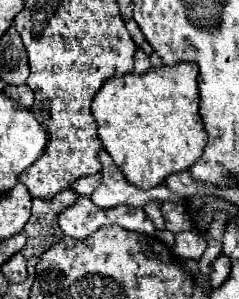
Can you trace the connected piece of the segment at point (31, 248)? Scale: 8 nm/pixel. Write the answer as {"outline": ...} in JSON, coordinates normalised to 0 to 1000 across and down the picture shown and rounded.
{"outline":[[[293,635],[293,649],[243,642],[209,669],[134,669],[134,722],[100,756],[100,783],[117,789],[117,816],[92,829],[100,863],[176,856],[218,816],[259,803],[268,783],[243,763],[243,709],[318,669],[326,649],[310,635]]]}

